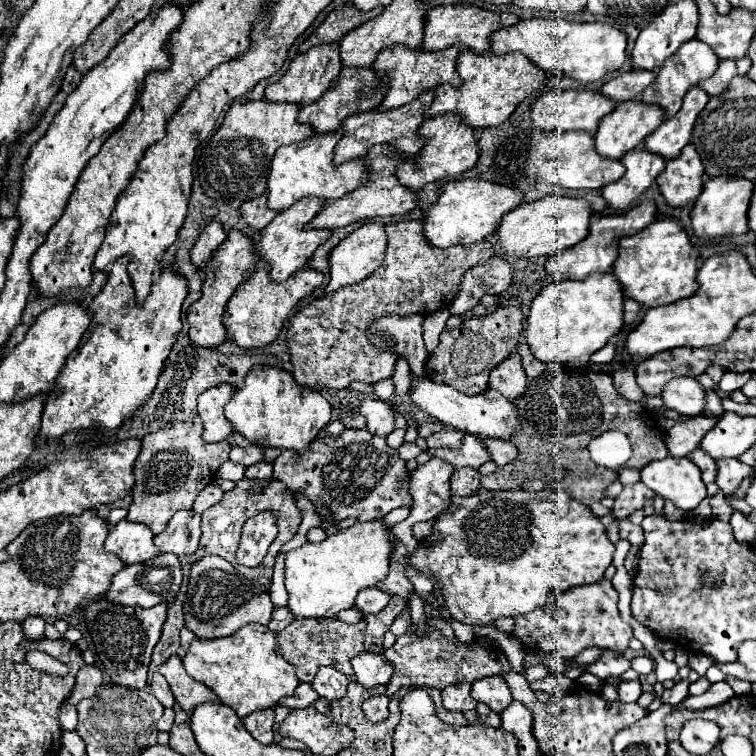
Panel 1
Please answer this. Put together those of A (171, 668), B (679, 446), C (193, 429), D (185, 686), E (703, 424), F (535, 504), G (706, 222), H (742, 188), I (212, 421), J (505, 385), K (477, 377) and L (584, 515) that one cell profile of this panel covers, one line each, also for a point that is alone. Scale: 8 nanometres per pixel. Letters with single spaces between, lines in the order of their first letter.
A D
B E
C
F L
G H
I
J
K

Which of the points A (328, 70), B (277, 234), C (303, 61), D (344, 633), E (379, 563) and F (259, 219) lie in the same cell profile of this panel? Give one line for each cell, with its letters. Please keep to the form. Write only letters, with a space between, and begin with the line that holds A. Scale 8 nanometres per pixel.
A C
B
D
E
F

